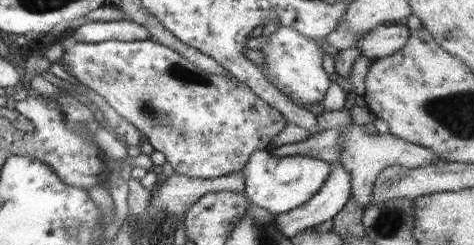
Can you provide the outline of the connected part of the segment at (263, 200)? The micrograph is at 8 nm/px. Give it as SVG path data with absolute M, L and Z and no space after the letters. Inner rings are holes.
M259 149L245 163L244 194L254 205L277 216L304 205L316 195L326 183L332 167L331 163L317 157L308 157L304 154L277 156L268 149Z

